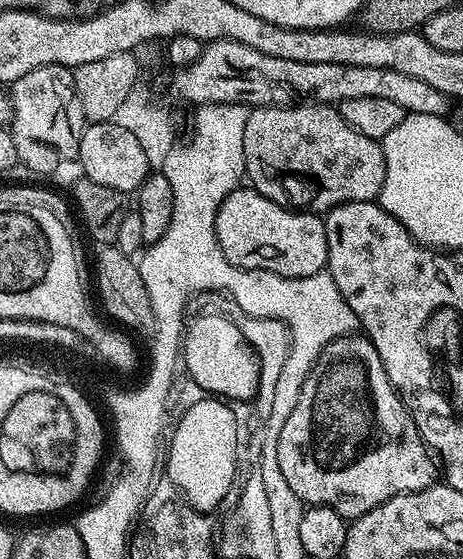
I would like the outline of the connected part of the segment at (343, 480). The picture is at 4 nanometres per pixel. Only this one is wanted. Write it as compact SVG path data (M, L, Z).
M360 332L353 333L346 338L333 338L325 346L324 351L320 353L320 359L314 364L310 376L306 376L306 384L302 384L298 404L294 407L294 412L290 412L290 420L286 420L286 424L282 424L282 432L278 436L278 468L282 472L282 476L286 476L286 484L290 484L290 488L294 488L294 496L301 498L308 506L334 508L334 512L338 512L345 520L361 518L366 512L378 508L378 504L382 504L399 494L418 492L433 485L437 481L437 463L434 458L434 463L432 463L431 457L433 458L433 455L430 453L427 443L424 442L423 436L420 435L419 428L415 426L411 412L405 405L405 399L401 397L391 380L387 378L386 368L383 367L374 344Z

